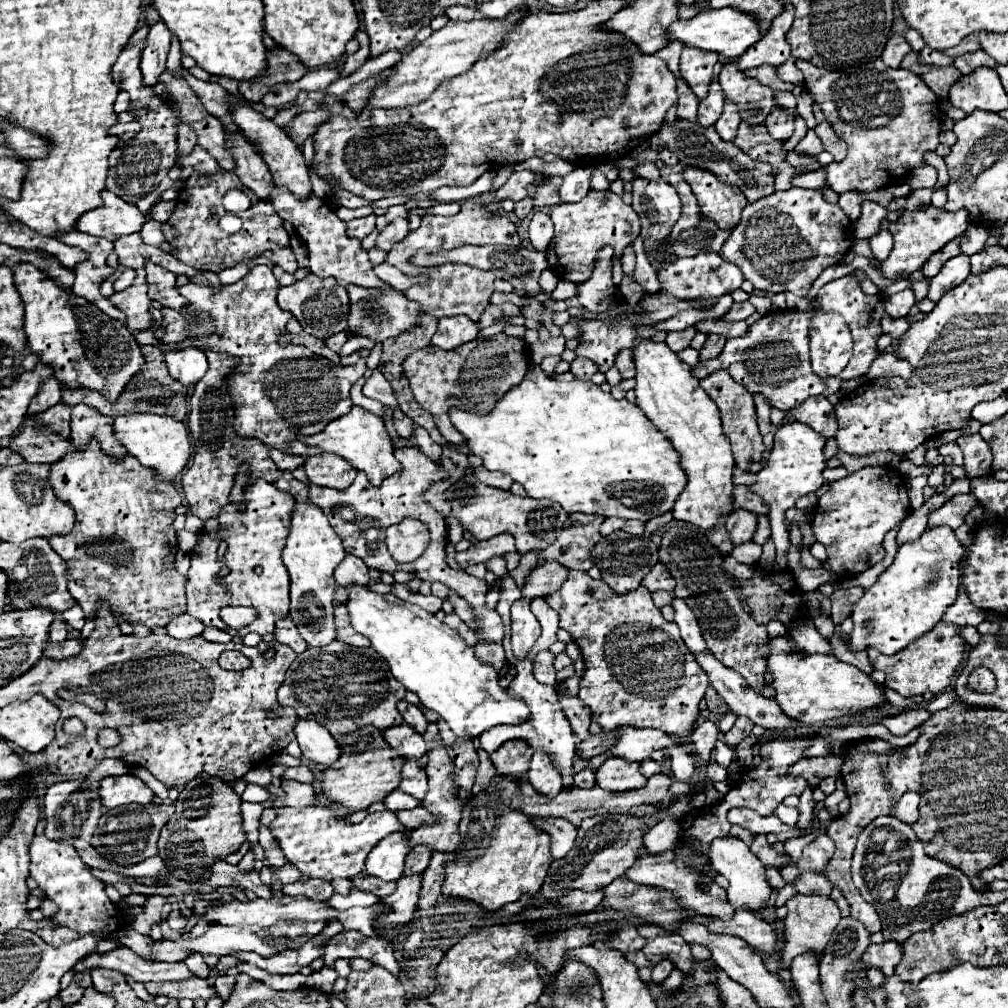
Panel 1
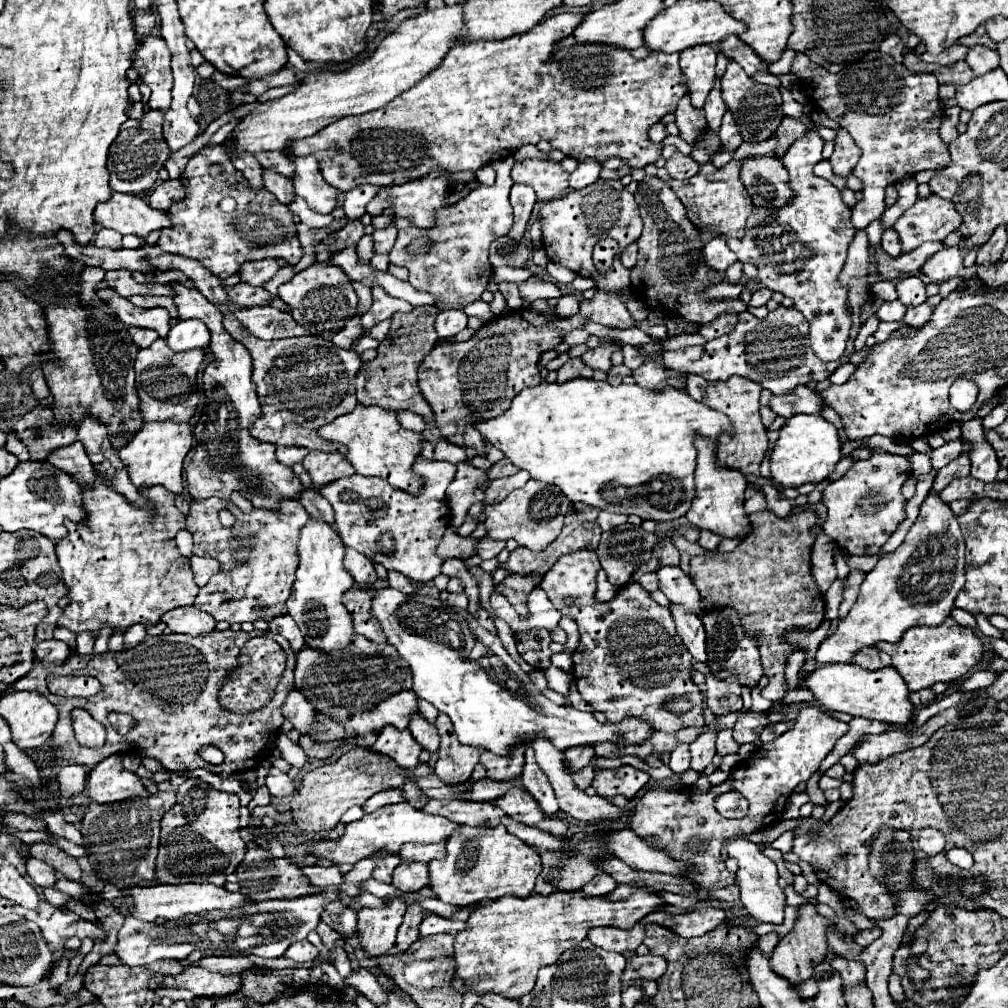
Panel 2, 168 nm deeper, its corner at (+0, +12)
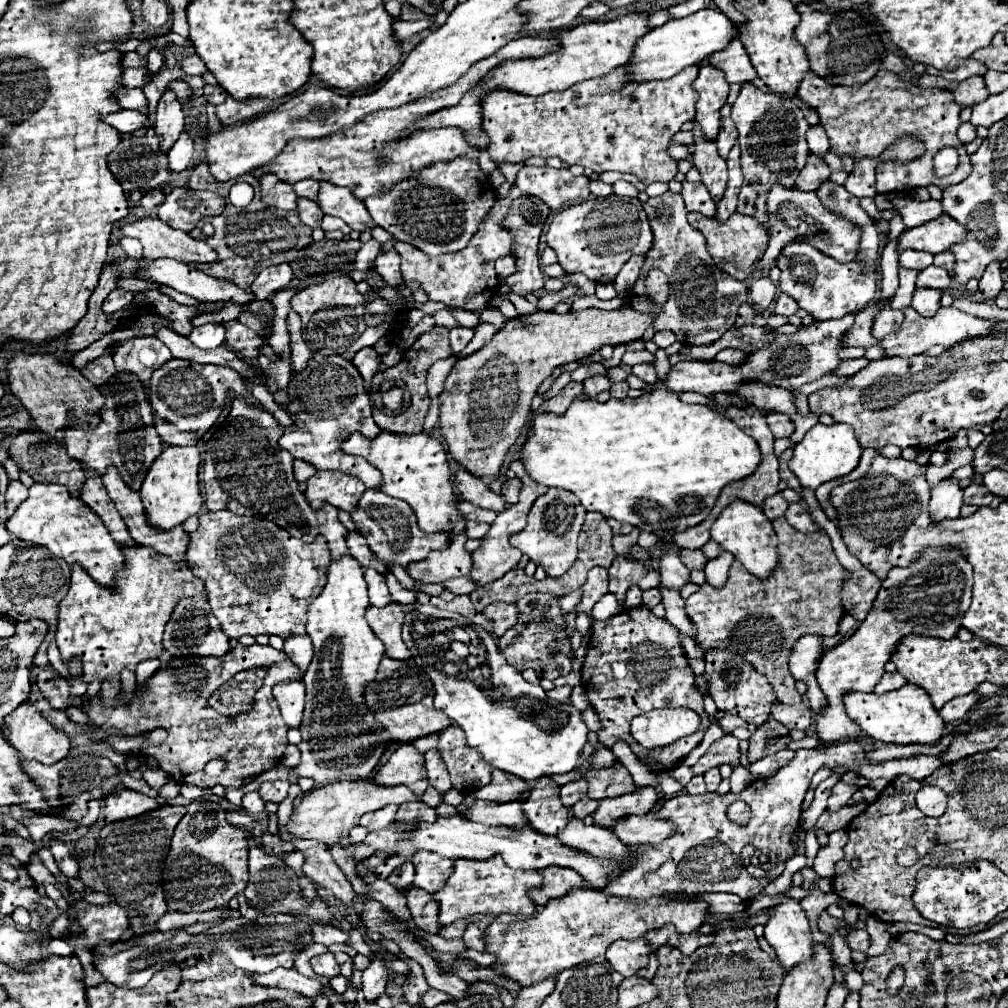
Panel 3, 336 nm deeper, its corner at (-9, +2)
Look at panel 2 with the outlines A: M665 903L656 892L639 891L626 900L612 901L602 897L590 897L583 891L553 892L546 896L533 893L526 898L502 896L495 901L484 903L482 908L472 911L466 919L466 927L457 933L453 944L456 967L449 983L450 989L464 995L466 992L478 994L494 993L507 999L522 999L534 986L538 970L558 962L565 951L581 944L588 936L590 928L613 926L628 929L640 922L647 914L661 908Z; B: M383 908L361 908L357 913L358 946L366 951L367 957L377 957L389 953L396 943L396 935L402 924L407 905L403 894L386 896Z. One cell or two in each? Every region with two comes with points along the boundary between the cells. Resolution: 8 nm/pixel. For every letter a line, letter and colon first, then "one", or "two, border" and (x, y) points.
A: one
B: one

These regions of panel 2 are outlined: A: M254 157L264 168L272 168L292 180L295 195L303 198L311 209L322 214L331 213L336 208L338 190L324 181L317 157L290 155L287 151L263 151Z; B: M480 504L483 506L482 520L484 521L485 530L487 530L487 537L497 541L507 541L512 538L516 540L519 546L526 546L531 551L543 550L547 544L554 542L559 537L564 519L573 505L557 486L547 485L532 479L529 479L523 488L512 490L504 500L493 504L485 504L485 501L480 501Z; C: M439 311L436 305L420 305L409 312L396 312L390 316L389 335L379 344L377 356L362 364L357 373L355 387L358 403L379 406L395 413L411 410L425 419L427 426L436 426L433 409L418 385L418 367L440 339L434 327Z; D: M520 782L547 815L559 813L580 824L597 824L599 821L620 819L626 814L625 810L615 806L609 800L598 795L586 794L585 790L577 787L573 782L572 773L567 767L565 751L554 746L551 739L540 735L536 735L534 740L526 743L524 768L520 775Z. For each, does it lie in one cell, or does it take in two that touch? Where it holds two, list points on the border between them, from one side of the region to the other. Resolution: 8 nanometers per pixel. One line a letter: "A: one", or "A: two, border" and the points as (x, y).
A: two, border (284, 151), (284, 155), (293, 168), (291, 178)
B: one
C: one
D: two, border (528, 742), (537, 765), (546, 776), (555, 794), (559, 812)

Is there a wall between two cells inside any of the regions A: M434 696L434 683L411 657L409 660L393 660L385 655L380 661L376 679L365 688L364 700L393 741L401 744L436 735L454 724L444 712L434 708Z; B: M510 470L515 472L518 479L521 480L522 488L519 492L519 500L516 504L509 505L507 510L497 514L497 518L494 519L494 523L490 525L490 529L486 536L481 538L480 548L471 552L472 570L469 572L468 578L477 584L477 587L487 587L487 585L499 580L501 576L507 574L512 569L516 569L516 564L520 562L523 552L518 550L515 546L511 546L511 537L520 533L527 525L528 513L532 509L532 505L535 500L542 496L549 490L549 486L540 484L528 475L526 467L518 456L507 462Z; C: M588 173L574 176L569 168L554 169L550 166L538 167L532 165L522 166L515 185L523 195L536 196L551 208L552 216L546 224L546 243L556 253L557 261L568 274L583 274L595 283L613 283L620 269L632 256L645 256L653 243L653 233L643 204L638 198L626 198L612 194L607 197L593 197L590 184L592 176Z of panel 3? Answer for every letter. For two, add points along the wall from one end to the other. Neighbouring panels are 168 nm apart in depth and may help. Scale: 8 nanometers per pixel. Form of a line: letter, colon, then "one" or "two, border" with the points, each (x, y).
A: one
B: one
C: two, border (591, 196), (586, 200), (567, 203), (553, 212)

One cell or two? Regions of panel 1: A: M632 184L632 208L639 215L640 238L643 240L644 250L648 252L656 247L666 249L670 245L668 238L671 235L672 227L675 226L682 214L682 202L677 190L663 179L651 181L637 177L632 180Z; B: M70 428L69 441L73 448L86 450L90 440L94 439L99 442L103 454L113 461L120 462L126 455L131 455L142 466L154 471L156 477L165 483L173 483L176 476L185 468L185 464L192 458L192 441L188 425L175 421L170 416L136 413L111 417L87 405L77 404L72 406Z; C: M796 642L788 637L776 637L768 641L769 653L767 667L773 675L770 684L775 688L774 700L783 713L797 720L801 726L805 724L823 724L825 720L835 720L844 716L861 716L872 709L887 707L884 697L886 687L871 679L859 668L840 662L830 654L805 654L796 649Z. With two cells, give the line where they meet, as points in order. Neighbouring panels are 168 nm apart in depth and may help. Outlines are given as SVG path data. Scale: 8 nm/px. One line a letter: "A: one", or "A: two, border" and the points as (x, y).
A: one
B: two, border (114, 417), (112, 431), (128, 454)
C: one

